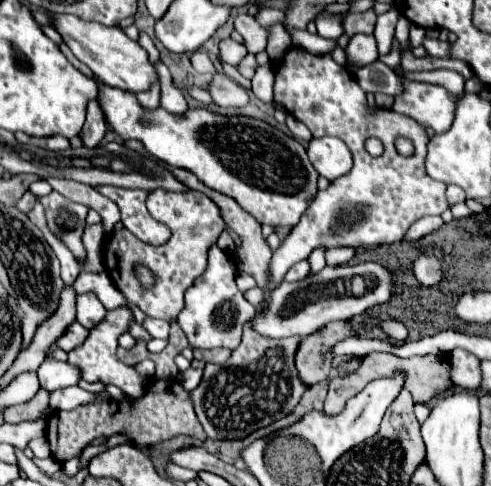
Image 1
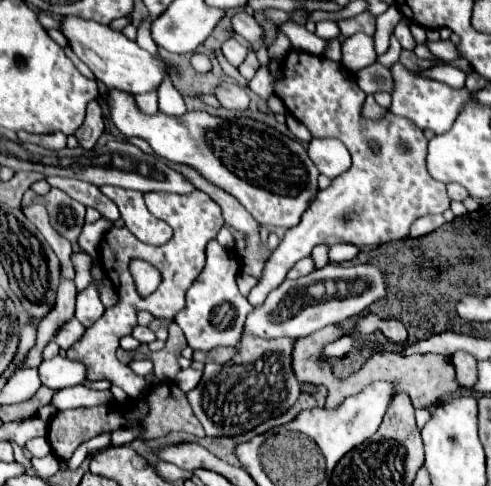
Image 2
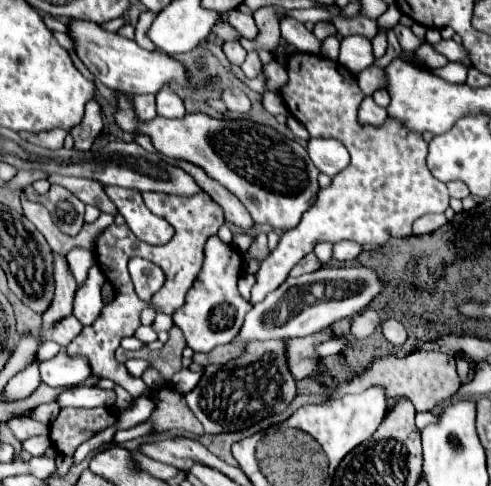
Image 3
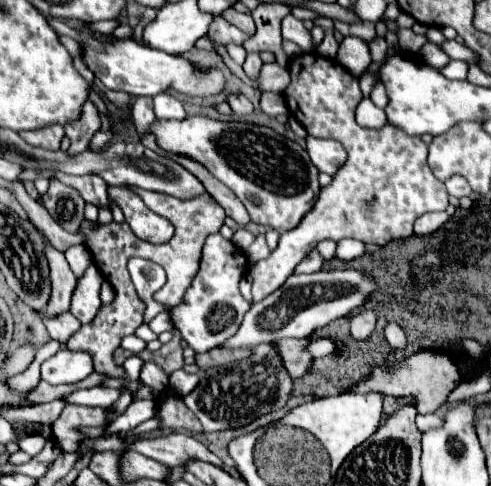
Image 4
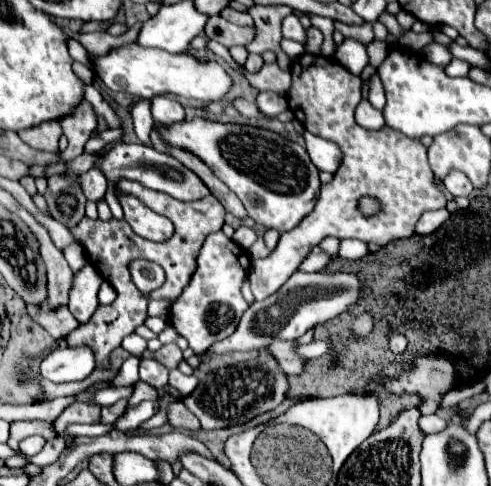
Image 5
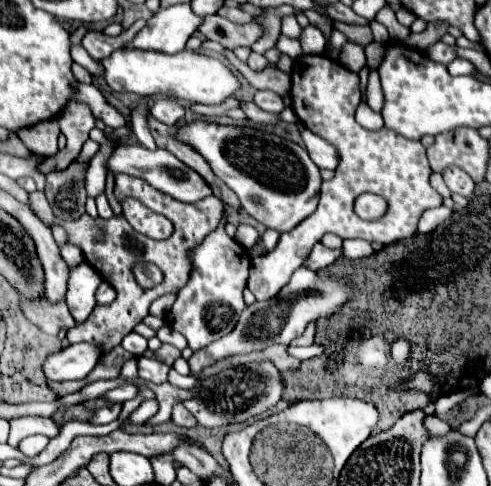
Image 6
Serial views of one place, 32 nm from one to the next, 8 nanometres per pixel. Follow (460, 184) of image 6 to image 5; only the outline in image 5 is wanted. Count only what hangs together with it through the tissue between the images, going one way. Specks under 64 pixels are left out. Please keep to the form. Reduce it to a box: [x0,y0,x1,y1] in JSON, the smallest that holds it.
[444,172,472,196]

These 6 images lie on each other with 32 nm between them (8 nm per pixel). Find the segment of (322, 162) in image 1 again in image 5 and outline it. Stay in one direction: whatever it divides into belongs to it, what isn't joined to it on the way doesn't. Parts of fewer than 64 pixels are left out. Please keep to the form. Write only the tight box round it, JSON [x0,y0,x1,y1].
[304,132,344,174]

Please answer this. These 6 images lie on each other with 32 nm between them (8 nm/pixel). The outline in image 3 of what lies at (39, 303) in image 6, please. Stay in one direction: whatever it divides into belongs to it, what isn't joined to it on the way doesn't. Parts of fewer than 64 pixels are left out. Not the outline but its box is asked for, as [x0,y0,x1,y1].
[52,316,82,348]

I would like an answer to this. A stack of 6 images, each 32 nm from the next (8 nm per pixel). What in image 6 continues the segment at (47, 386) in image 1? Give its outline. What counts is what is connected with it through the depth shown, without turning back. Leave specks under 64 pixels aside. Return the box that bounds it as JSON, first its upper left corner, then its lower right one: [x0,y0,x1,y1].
[42,344,100,382]

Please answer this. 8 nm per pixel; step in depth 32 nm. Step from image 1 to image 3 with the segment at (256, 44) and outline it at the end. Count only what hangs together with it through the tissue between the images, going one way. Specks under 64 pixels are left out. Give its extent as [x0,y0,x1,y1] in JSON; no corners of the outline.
[228,10,258,40]

